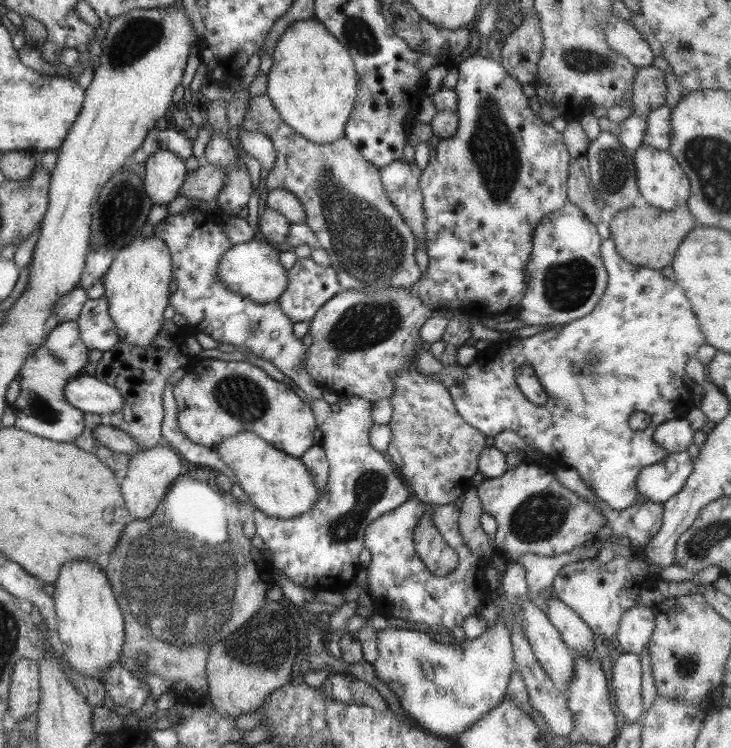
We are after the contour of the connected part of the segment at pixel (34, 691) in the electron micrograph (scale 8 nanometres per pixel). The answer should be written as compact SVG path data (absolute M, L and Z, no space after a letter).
M27 658L15 662L8 688L7 712L15 721L35 714L39 704L39 667Z

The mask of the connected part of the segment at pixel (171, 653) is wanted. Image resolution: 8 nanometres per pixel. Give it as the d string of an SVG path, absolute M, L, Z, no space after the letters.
M186 468L172 482L153 515L124 526L104 567L124 621L124 642L118 663L137 678L148 672L170 680L172 692L179 699L207 696L205 666L211 644L233 634L247 622L264 605L266 590L274 585L270 562L251 545L250 538L255 533L249 532L249 528L243 530L245 524L252 523L254 504L240 488L235 493L213 490L207 485L209 475L210 469L187 472Z

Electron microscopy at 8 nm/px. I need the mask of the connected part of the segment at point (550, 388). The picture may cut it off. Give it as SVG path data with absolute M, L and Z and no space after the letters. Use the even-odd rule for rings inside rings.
M611 238L605 239L600 242L599 245L600 257L605 267L607 273L607 284L603 294L599 297L597 304L594 306L593 310L589 314L583 316L582 318L577 318L567 324L563 325L553 325L552 329L543 331L541 333L536 333L535 335L521 338L517 336L507 336L501 340L493 341L483 350L476 352L474 361L469 363L467 366L455 365L443 365L437 359L433 358L430 351L425 349L419 349L416 354L416 361L414 366L416 366L416 371L421 376L430 376L438 380L449 393L452 403L456 408L457 414L467 423L469 426L476 428L479 432L487 436L497 436L502 430L510 430L517 434L519 438L530 448L536 448L539 450L540 454L545 454L552 461L557 461L561 466L568 466L568 468L574 468L578 472L578 476L586 484L586 486L593 492L594 496L603 500L603 502L610 506L613 510L625 510L628 506L631 506L631 503L638 497L636 490L634 489L635 479L639 470L644 466L653 464L662 458L665 458L665 455L668 453L661 446L657 446L653 439L651 440L651 434L653 430L659 426L662 422L668 421L669 419L679 419L684 418L684 416L694 408L694 402L692 399L693 390L689 388L685 381L683 381L683 374L685 374L684 368L686 362L690 359L691 354L695 355L699 347L705 344L703 340L703 334L699 332L699 324L689 308L689 302L687 298L681 294L681 290L667 278L663 278L659 270L653 270L652 268L647 268L643 266L637 266L625 262L625 259L621 258L614 247L614 242ZM531 364L533 372L537 374L537 380L539 384L543 386L545 394L547 394L547 402L541 410L541 406L529 406L527 404L527 399L519 392L516 382L515 382L515 366L523 367ZM631 412L645 412L649 414L651 424L648 424L645 427L645 430L629 430L627 426L627 418Z

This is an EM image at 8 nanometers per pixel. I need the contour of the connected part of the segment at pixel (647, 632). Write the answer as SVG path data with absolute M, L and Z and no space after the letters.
M637 604L622 613L618 621L616 638L622 647L622 653L639 655L648 645L654 629L654 617L651 607Z

